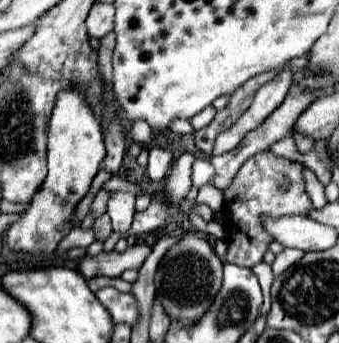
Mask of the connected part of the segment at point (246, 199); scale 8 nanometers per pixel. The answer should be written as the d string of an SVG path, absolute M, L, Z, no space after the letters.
M270 149L256 153L242 165L232 185L224 191L224 215L226 215L224 225L230 229L228 255L224 263L234 263L240 267L254 267L256 263L262 261L272 237L262 229L260 215L274 215L274 217L276 215L306 215L308 209L312 209L312 205L304 189L300 163L278 157Z

